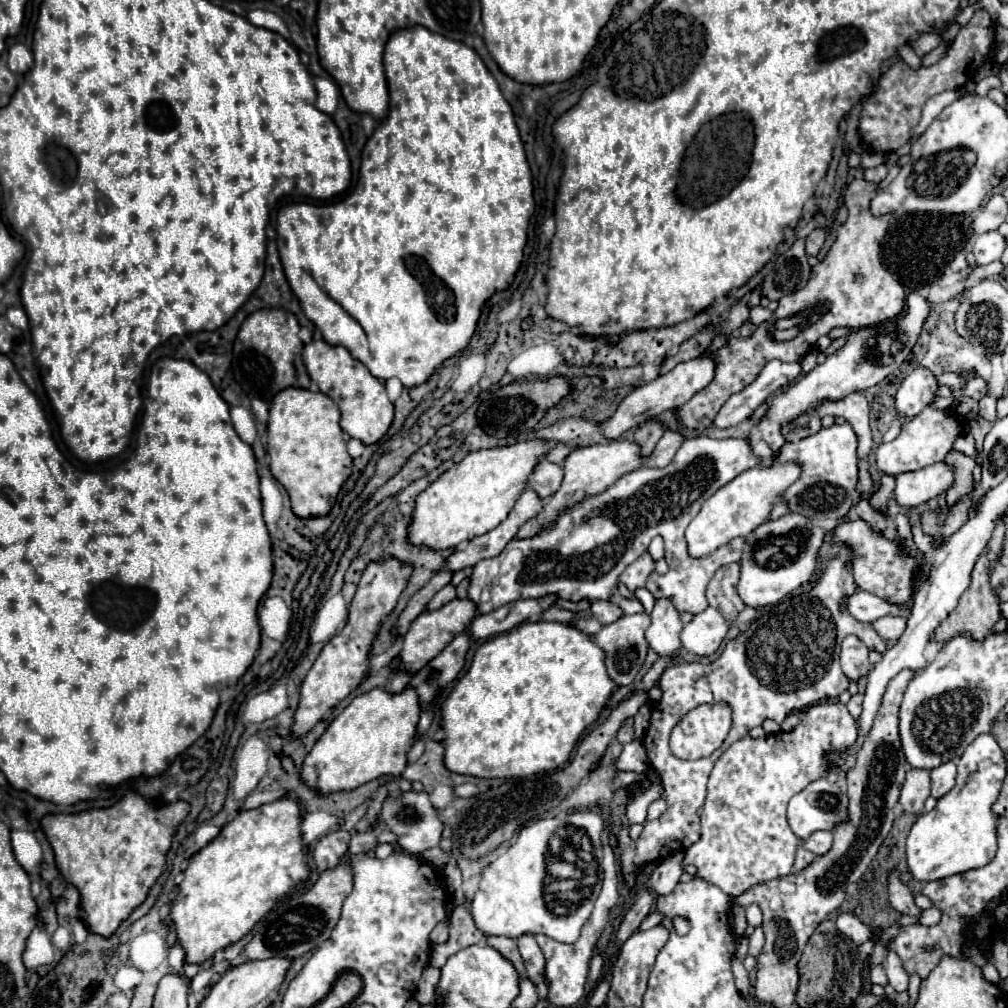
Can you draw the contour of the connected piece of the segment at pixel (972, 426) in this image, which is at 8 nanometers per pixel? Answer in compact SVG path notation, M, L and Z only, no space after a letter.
M975 416L975 418L971 418L969 420L969 432L973 434L973 438L975 438L975 442L977 442L977 456L975 456L975 462L977 464L981 464L981 452L983 452L983 440L985 440L985 436L989 434L989 430L991 430L991 422L987 422L985 418L981 418L981 416Z

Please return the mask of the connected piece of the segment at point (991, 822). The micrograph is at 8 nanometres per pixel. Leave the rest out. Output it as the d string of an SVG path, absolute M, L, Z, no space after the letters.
M981 734L973 744L967 746L965 754L957 766L957 784L955 788L937 800L937 806L931 812L925 812L917 818L911 826L907 838L907 852L909 852L909 870L921 882L941 880L953 874L961 874L973 868L987 866L997 854L997 818L993 814L993 802L997 802L997 794L1001 792L1001 784L1005 780L1005 754L997 746L991 734Z

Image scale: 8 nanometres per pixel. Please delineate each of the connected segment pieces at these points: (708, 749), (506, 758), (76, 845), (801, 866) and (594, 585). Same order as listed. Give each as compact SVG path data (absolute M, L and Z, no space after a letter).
M705 704L691 710L671 732L671 748L677 758L697 760L713 754L731 728L727 704Z
M523 622L477 648L471 668L441 706L445 766L479 778L523 778L559 768L569 760L581 734L599 718L613 688L615 682L605 670L605 650L589 634L561 622Z
M127 792L113 808L107 810L91 810L81 814L49 814L41 820L43 832L53 846L57 868L81 894L81 908L87 914L85 924L91 932L111 938L123 920L131 916L131 912L141 906L155 886L157 878L163 874L167 866L167 852L171 848L173 836L189 814L189 804L183 800L173 802L173 806L151 806L153 802L143 800L135 792Z
M799 846L797 848L797 858L795 858L795 870L797 872L801 872L801 870L805 870L805 866L809 866L809 862L813 862L817 856L813 854L813 852L809 852L809 850L805 850L803 846Z
M689 438L665 468L643 466L633 470L605 492L583 498L571 508L557 512L557 518L545 524L535 536L513 538L499 556L481 560L471 574L469 598L477 604L479 614L487 614L519 598L539 598L545 594L557 594L569 600L607 600L617 604L626 615L640 613L637 606L632 606L629 599L617 592L617 580L629 564L647 552L647 544L659 534L665 540L664 558L671 574L677 576L677 610L697 614L707 608L705 588L709 580L721 566L739 562L745 540L733 538L731 546L721 546L705 558L691 558L685 528L709 496L743 470L759 464L761 458L751 452L747 440Z

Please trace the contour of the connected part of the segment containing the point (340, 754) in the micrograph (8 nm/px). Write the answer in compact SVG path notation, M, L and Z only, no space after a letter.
M413 686L393 694L385 688L373 688L359 694L351 704L327 726L313 750L303 762L303 782L319 794L339 790L355 790L379 776L399 776L407 766L407 752L415 744L415 730L419 724L421 700Z

